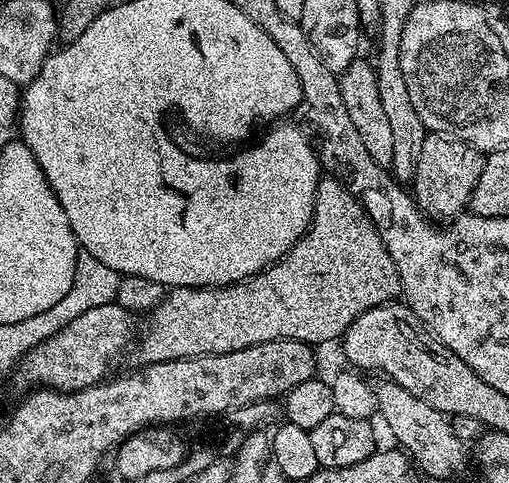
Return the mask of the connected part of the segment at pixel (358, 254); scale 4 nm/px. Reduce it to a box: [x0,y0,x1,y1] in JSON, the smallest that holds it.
[141,177,401,363]

